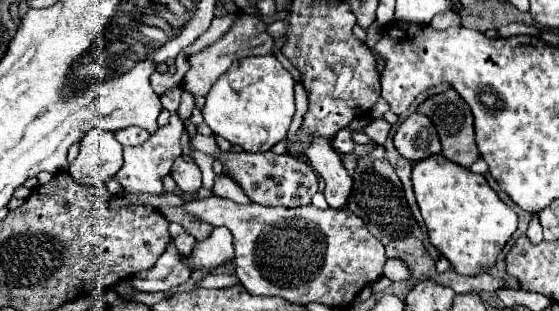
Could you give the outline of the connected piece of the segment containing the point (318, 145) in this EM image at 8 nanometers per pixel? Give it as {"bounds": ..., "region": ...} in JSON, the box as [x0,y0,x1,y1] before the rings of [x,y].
{"bounds":[303,139,351,209],"region":[[[309,139],[307,149],[303,151],[307,157],[307,163],[311,165],[313,171],[317,171],[319,177],[323,177],[325,181],[325,199],[329,203],[329,207],[333,209],[343,209],[347,203],[347,197],[351,193],[351,175],[347,173],[347,169],[341,163],[341,157],[333,151],[331,143],[327,143],[325,139]]]}

